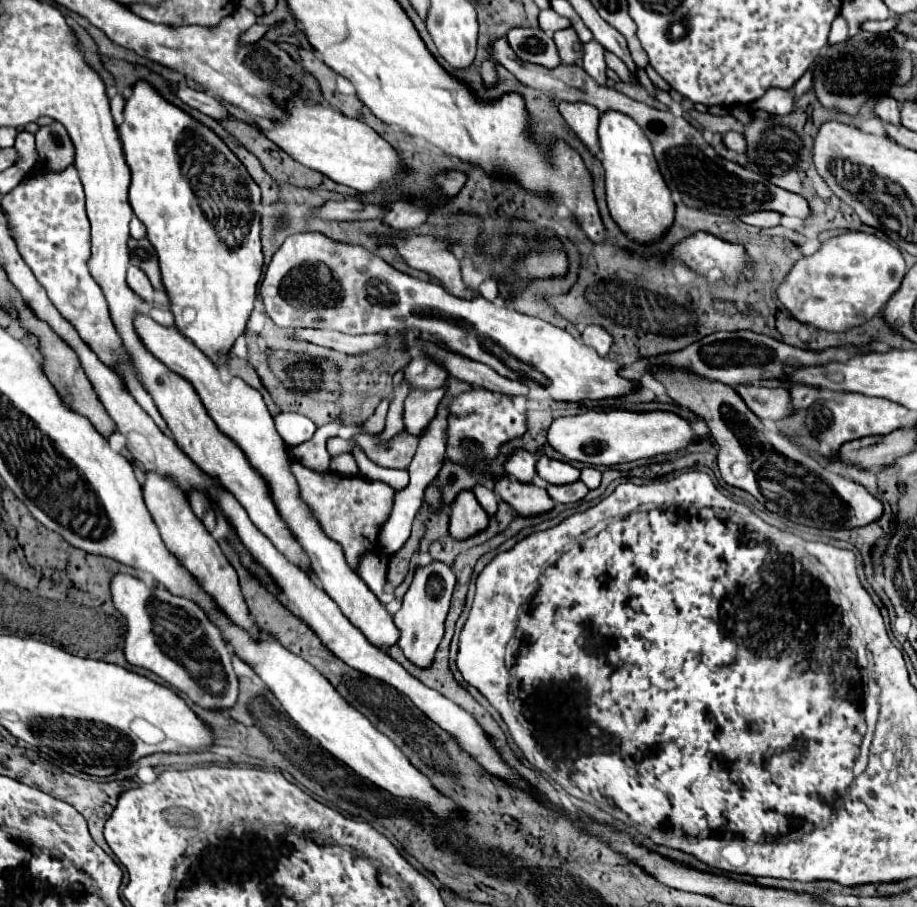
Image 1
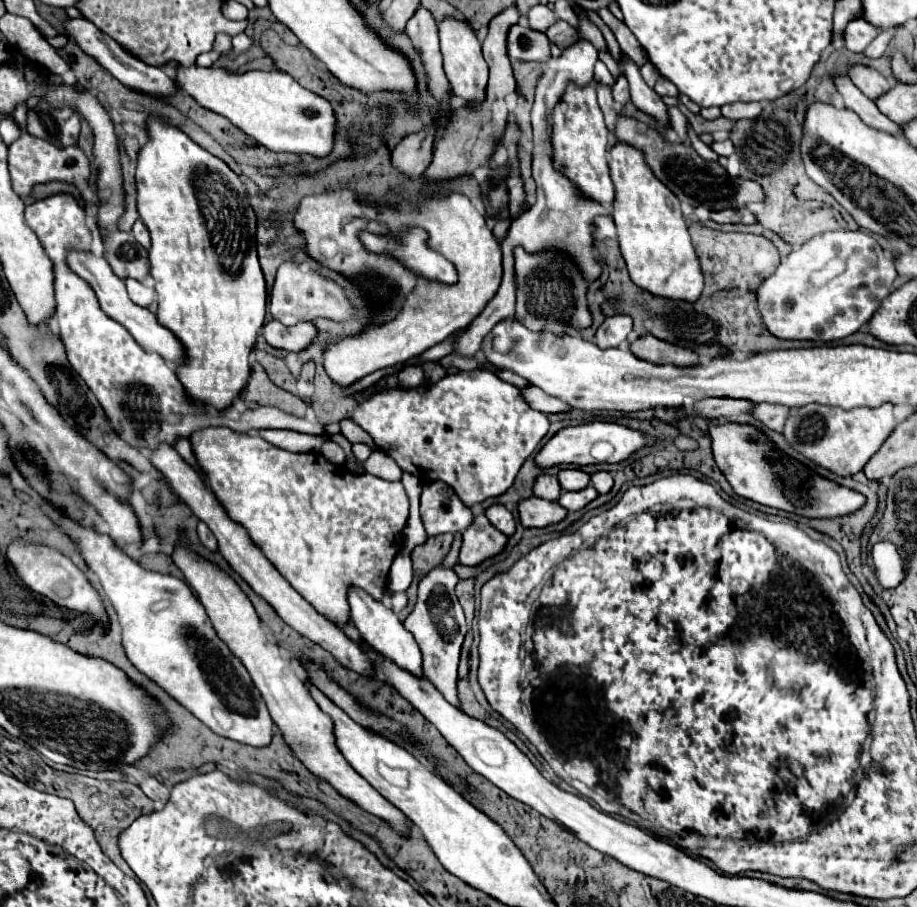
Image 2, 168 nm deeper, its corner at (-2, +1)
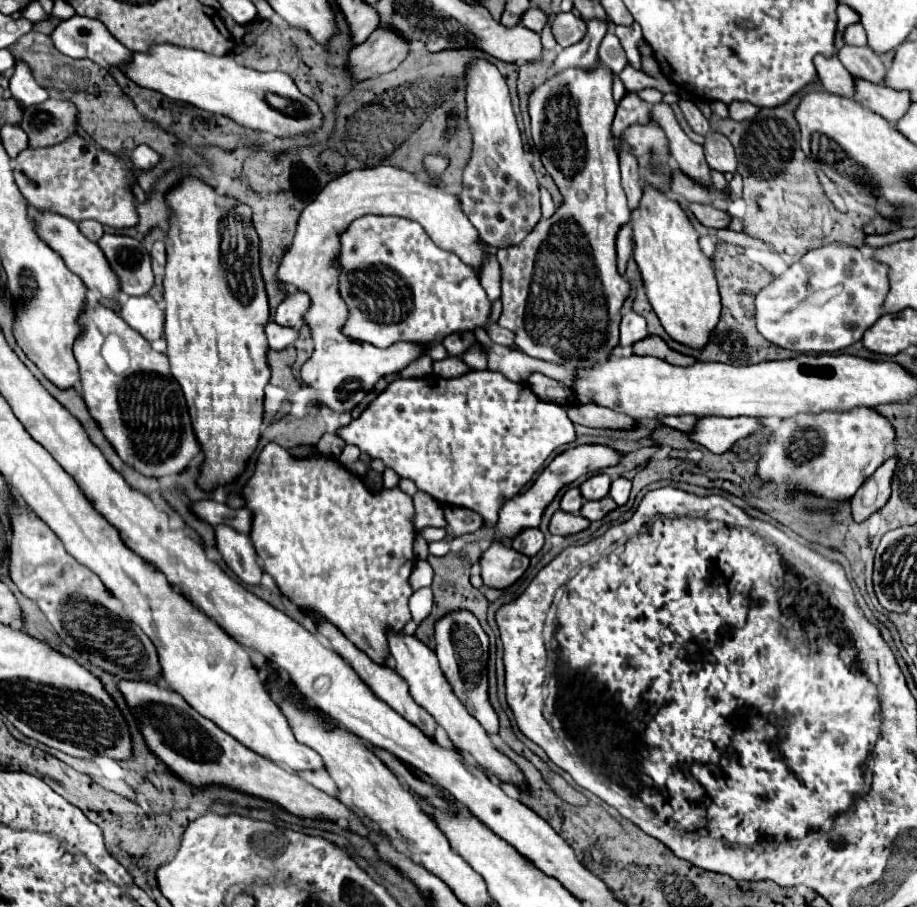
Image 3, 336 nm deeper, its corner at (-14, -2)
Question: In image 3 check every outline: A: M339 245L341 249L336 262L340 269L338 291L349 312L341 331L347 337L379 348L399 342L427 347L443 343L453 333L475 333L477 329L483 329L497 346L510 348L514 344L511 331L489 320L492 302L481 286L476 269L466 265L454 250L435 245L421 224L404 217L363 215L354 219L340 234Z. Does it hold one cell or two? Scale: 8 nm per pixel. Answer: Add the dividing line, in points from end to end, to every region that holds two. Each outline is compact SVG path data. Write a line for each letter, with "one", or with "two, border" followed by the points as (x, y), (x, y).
A: one

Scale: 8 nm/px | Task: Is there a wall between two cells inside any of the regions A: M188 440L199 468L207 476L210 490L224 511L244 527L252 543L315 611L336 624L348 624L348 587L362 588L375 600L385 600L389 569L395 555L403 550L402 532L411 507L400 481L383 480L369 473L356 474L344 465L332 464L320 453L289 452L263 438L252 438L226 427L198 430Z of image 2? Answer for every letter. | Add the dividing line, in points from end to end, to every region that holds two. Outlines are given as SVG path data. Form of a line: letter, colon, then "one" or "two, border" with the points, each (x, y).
A: one

